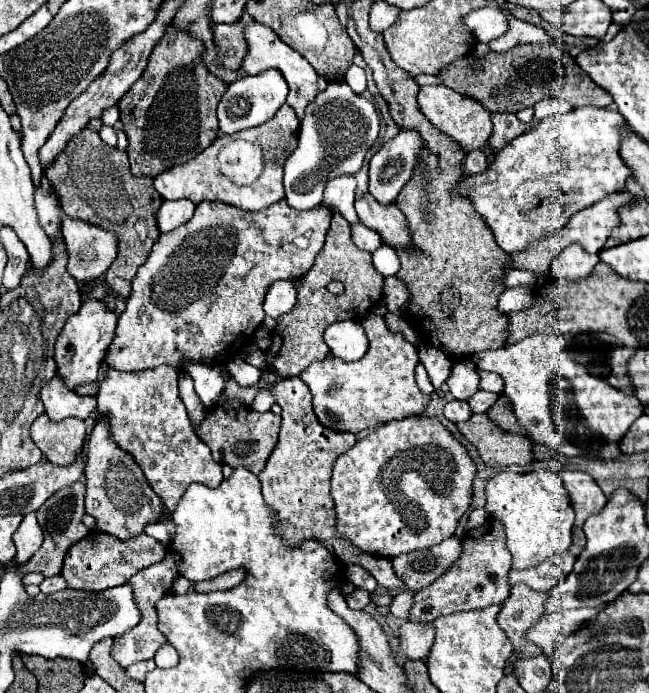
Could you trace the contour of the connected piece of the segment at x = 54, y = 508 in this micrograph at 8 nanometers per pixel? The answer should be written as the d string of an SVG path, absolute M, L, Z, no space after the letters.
M78 481L78 483L72 483L72 485L56 491L52 497L46 499L46 503L36 511L38 523L40 523L40 527L44 531L44 543L36 551L36 555L28 563L24 563L20 567L20 571L26 571L26 573L38 571L44 577L52 577L52 575L58 575L62 571L62 561L64 561L66 551L74 543L78 543L80 539L84 539L88 535L88 527L82 523L82 517L86 515L84 497L86 497L86 485Z

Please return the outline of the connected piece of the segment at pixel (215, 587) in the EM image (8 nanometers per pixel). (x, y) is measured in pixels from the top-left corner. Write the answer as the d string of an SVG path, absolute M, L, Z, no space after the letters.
M234 569L234 571L226 571L214 579L208 581L200 581L194 585L196 593L210 593L210 591L224 591L224 589L232 589L236 587L242 579L244 579L244 571L242 569Z

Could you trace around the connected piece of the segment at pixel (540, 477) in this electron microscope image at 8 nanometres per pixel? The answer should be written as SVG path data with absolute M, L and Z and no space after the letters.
M548 469L532 473L496 473L486 483L484 509L504 525L506 545L512 553L512 569L540 565L548 557L558 555L572 545L574 511L558 473Z

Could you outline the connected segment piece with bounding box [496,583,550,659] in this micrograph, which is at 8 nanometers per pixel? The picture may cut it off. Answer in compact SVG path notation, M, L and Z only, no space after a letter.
M516 583L510 589L508 599L502 603L498 613L498 625L514 645L512 659L526 659L542 655L542 649L526 639L526 633L534 623L538 623L546 611L548 595L544 591L534 591L526 583Z

